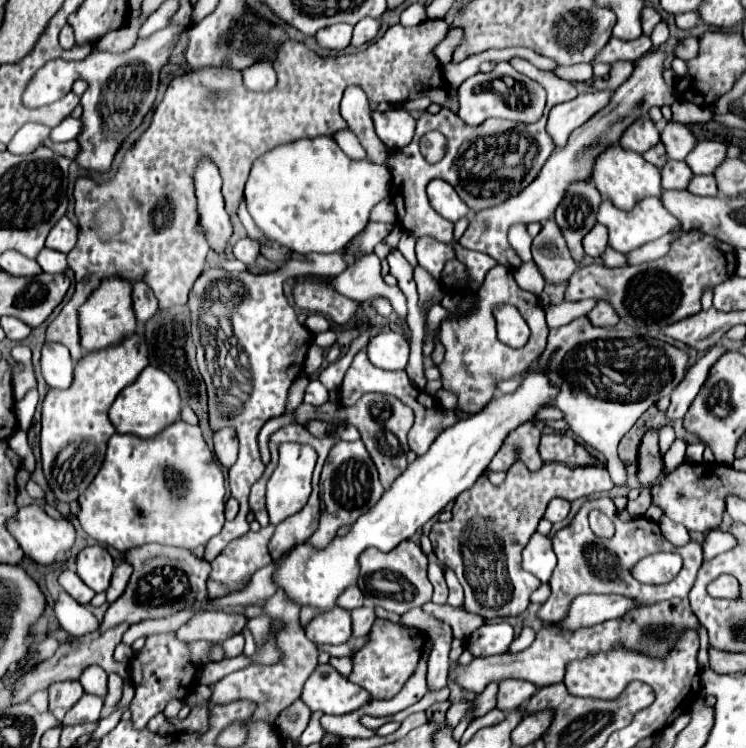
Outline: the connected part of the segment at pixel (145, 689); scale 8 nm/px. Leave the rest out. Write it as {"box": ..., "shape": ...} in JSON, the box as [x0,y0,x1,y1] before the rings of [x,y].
{"box":[129,632,195,730],"shape":[[[175,632],[147,636],[145,646],[129,662],[129,676],[135,686],[135,698],[129,706],[133,728],[143,730],[155,714],[165,710],[169,700],[187,698],[191,686],[185,684],[185,680],[189,682],[189,668],[193,668],[193,666],[195,666],[195,662],[191,660],[191,652],[189,652],[187,642],[179,640],[175,636]]]}

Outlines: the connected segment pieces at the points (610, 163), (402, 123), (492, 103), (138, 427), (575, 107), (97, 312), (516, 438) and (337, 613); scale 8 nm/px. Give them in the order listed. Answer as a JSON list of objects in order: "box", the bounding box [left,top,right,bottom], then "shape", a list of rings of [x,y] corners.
[{"box":[593,146,661,210],"shape":[[[609,146],[593,166],[593,182],[603,198],[609,198],[617,208],[631,210],[639,200],[649,196],[661,196],[661,172],[653,164],[645,162],[641,154],[623,150],[621,146]]]},{"box":[371,108,415,150],"shape":[[[391,108],[387,112],[373,110],[371,112],[375,132],[385,146],[391,150],[403,148],[413,140],[415,134],[415,118],[403,108]]]},{"box":[459,62,545,126],"shape":[[[509,62],[497,64],[495,70],[487,74],[479,72],[459,86],[459,118],[465,120],[467,124],[477,126],[487,118],[505,118],[513,122],[531,124],[543,116],[543,108],[545,108],[545,90],[537,82],[519,74]]]},{"box":[109,366,181,438],"shape":[[[147,366],[139,374],[135,384],[127,386],[117,396],[117,400],[109,408],[109,420],[121,434],[137,434],[141,438],[151,438],[169,424],[173,424],[179,418],[179,412],[181,412],[181,396],[175,382],[165,372],[159,372],[159,368]]]},{"box":[547,90,611,148],"shape":[[[611,90],[589,92],[551,108],[547,120],[547,134],[551,136],[555,148],[563,148],[569,134],[583,122],[587,122],[595,112],[599,112],[599,108],[607,104],[607,98],[611,98]]]},{"box":[79,276,137,352],"shape":[[[109,276],[95,288],[95,292],[79,306],[79,332],[81,332],[81,346],[87,352],[107,348],[111,344],[121,342],[127,334],[137,330],[137,320],[131,306],[131,284],[125,278]]]},{"box":[493,422,543,472],"shape":[[[527,422],[519,426],[515,432],[511,432],[501,446],[501,450],[493,458],[493,472],[499,470],[509,470],[515,460],[523,460],[525,466],[532,472],[539,470],[543,466],[543,460],[537,452],[541,432],[533,422]]]},{"box":[305,606,351,644],"shape":[[[335,606],[315,616],[305,626],[305,634],[315,644],[343,644],[351,638],[351,616],[347,610]]]}]

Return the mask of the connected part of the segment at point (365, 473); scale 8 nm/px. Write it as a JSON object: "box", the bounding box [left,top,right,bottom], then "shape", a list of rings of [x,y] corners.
{"box":[309,440,385,548],"shape":[[[339,440],[329,450],[329,456],[321,472],[321,520],[319,520],[319,528],[309,538],[309,544],[313,548],[325,548],[341,526],[353,524],[361,514],[365,514],[381,498],[383,492],[385,490],[379,482],[377,468],[369,452],[365,450],[365,444],[361,440],[357,442]]]}

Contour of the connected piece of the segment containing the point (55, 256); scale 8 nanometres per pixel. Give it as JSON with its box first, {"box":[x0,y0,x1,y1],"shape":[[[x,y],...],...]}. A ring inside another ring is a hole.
{"box":[37,248,67,274],"shape":[[[43,248],[37,256],[37,262],[41,264],[43,272],[47,272],[47,274],[59,274],[59,272],[67,270],[67,256],[57,250]]]}

